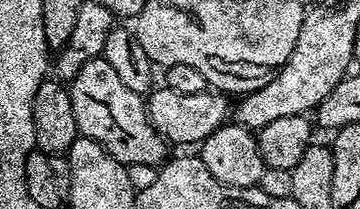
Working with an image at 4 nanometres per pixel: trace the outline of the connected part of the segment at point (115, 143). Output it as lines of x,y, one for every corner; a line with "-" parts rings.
105,57
87,60
68,83
67,89
80,137
95,140
111,157
126,167
139,163
160,167
166,161
167,143
151,124
146,99
131,92
131,88
119,80
115,68
107,64

